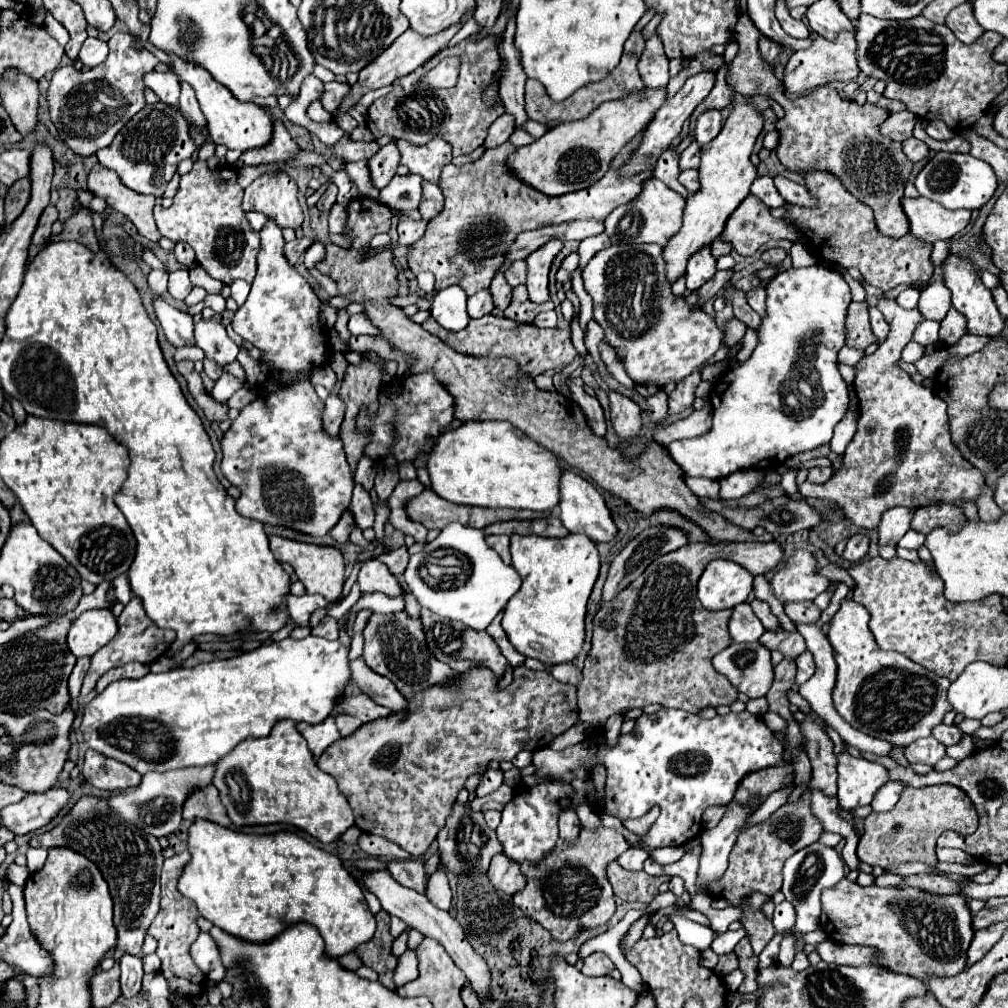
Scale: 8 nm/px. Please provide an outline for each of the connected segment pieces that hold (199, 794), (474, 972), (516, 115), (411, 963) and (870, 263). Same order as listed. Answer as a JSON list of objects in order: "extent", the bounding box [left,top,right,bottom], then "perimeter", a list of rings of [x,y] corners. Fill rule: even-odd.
[{"extent":[183,785,233,827],"perimeter":[[[213,785],[195,789],[189,793],[189,797],[183,803],[183,817],[189,821],[193,821],[195,817],[197,819],[209,819],[209,821],[225,825],[225,827],[233,825],[221,799],[219,799],[219,793]]]},{"extent":[363,871,489,993],"perimeter":[[[371,871],[371,873],[365,873],[363,883],[367,885],[369,891],[373,891],[373,893],[377,895],[377,899],[381,901],[381,907],[383,907],[387,913],[403,919],[411,929],[421,931],[425,937],[431,937],[431,939],[439,941],[439,943],[445,947],[445,951],[451,955],[451,959],[455,961],[455,965],[467,975],[467,979],[471,981],[471,985],[473,985],[473,989],[475,989],[477,993],[489,991],[489,969],[487,969],[485,959],[473,951],[473,947],[471,947],[469,941],[465,939],[465,933],[463,933],[461,925],[459,925],[447,911],[437,909],[425,895],[421,895],[421,893],[417,893],[417,891],[413,891],[413,889],[407,889],[407,887],[403,887],[403,885],[399,885],[399,883],[391,877],[389,871]]]},{"extent":[501,19,529,127],"perimeter":[[[511,19],[505,27],[505,41],[501,43],[501,53],[505,53],[505,77],[501,77],[501,99],[505,113],[515,119],[515,127],[523,127],[529,121],[523,103],[523,85],[525,73],[517,61],[517,49],[513,49],[513,29],[515,21]]]},{"extent":[395,949,417,987],"perimeter":[[[407,949],[401,957],[399,957],[399,965],[395,969],[395,987],[405,985],[407,981],[413,981],[417,977],[417,953],[415,949]]]},{"extent":[783,169,935,291],"perimeter":[[[811,169],[807,173],[801,173],[801,177],[805,179],[809,195],[817,199],[817,205],[801,207],[785,203],[787,215],[783,219],[803,233],[803,241],[807,241],[807,247],[813,257],[829,265],[843,265],[845,269],[857,267],[865,283],[879,287],[881,291],[889,291],[895,285],[921,287],[931,279],[935,271],[935,265],[931,261],[931,243],[917,241],[909,233],[899,241],[877,233],[871,207],[857,201],[833,173]]]}]

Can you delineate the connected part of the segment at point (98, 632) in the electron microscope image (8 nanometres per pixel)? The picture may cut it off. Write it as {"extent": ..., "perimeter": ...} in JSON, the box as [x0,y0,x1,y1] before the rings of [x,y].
{"extent":[67,609,117,657],"perimeter":[[[89,609],[81,613],[67,633],[67,645],[75,657],[91,657],[117,633],[117,619],[109,609]]]}

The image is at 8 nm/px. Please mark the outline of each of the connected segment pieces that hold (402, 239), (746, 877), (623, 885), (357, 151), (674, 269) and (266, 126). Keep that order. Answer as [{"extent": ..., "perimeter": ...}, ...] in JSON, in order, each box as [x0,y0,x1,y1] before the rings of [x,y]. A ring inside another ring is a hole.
[{"extent":[399,213,427,245],"perimeter":[[[401,213],[401,217],[399,217],[401,221],[399,221],[399,245],[413,245],[413,243],[417,243],[421,237],[423,237],[423,233],[425,233],[425,227],[427,227],[427,221],[413,221],[413,219],[409,219],[409,217],[405,217],[403,213]]]},{"extent":[713,793,823,907],"perimeter":[[[807,793],[795,803],[787,803],[779,807],[765,823],[759,823],[747,831],[743,831],[729,855],[729,867],[721,881],[713,883],[713,897],[725,897],[729,899],[731,905],[741,907],[741,899],[751,895],[751,893],[763,893],[763,895],[773,895],[775,891],[781,889],[781,865],[789,853],[795,853],[797,849],[803,849],[805,845],[811,845],[813,841],[819,839],[823,833],[821,823],[813,817],[811,809],[811,795]]]},{"extent":[607,861,669,903],"perimeter":[[[617,861],[607,865],[607,879],[613,885],[613,891],[617,897],[625,901],[641,901],[651,903],[657,895],[657,887],[663,881],[669,881],[669,877],[651,877],[643,871],[625,871]]]},{"extent":[329,133,379,161],"perimeter":[[[345,133],[335,145],[329,147],[331,155],[341,161],[363,161],[369,159],[379,149],[377,141],[353,141],[349,133]]]},{"extent":[663,103,763,283],"perimeter":[[[749,103],[735,105],[729,119],[725,121],[721,133],[707,145],[701,147],[701,165],[699,165],[699,191],[687,199],[683,213],[683,227],[663,249],[667,261],[667,275],[673,283],[679,275],[685,273],[687,259],[701,249],[701,245],[713,243],[713,239],[725,229],[729,215],[739,207],[739,203],[749,195],[751,183],[757,177],[755,165],[749,161],[755,139],[763,129],[763,119],[755,107]]]},{"extent":[167,53,271,151],"perimeter":[[[167,53],[167,55],[171,57],[171,69],[179,75],[179,79],[189,83],[195,89],[201,111],[205,113],[205,119],[209,123],[209,135],[211,135],[213,143],[225,145],[227,149],[249,151],[249,149],[261,147],[261,145],[265,145],[265,141],[269,141],[271,117],[265,113],[263,107],[259,107],[257,103],[243,103],[243,101],[235,99],[229,93],[229,89],[219,85],[205,67],[191,63],[191,61],[185,61],[173,53]]]}]

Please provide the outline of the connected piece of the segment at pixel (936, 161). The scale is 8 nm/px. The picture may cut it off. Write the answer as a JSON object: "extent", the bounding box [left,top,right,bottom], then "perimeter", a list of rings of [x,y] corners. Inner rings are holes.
{"extent":[915,151,997,209],"perimeter":[[[939,151],[935,153],[927,165],[919,171],[915,177],[915,187],[919,195],[941,203],[945,209],[979,209],[983,207],[997,189],[997,175],[993,173],[991,165],[987,165],[981,159],[975,159],[971,155],[961,153],[947,153]]]}

